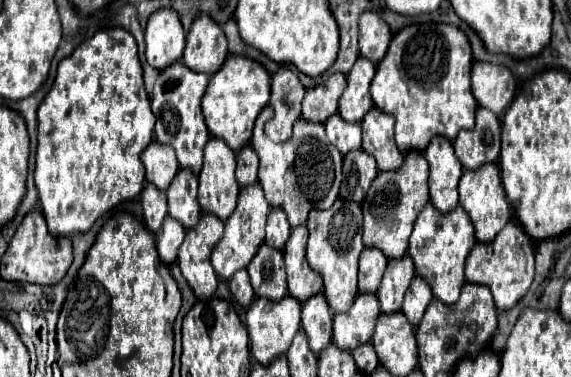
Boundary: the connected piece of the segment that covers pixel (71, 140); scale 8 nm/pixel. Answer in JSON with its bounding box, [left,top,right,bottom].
[36,28,154,236]

